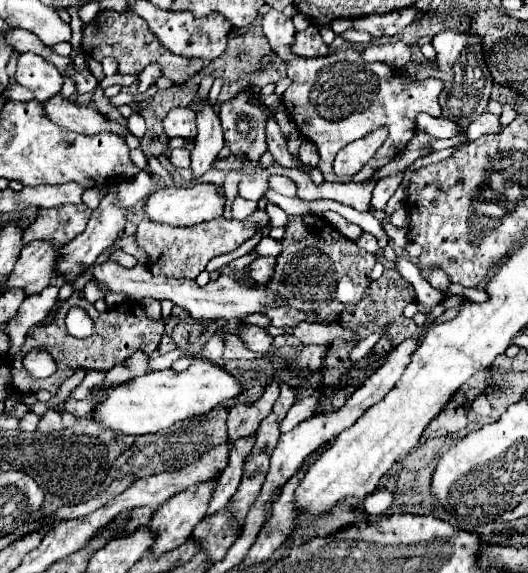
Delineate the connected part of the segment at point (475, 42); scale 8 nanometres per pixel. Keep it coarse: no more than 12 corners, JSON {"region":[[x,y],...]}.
{"region":[[443,30],[435,64],[417,78],[443,80],[439,104],[467,128],[487,110],[493,80],[479,36]]}

